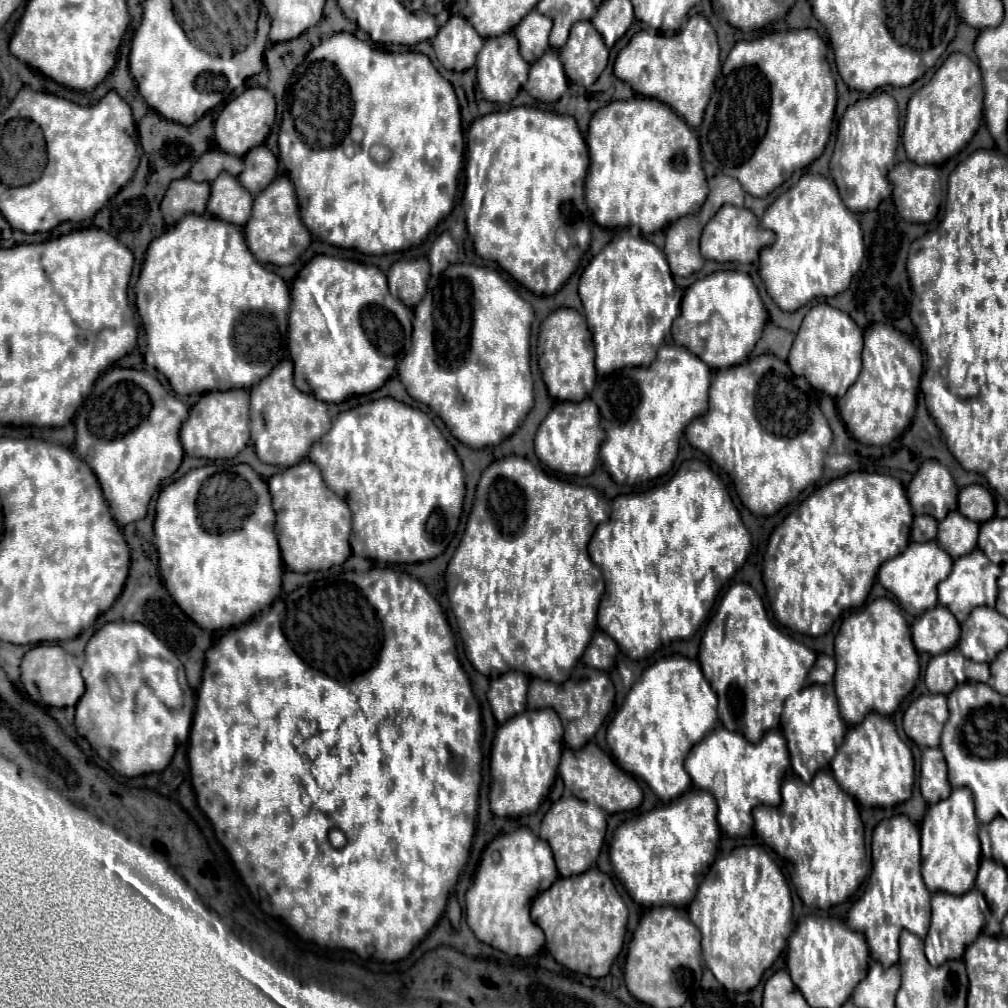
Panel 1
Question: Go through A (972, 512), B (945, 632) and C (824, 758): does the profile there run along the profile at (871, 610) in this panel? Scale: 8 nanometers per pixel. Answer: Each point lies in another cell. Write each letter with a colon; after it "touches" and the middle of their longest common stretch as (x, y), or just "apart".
A: apart
B: touches (911, 639)
C: touches (838, 706)

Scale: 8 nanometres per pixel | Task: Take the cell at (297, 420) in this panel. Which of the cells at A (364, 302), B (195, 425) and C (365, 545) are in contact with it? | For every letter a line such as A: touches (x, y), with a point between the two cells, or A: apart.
A: touches (299, 389)
B: touches (249, 406)
C: touches (320, 438)

